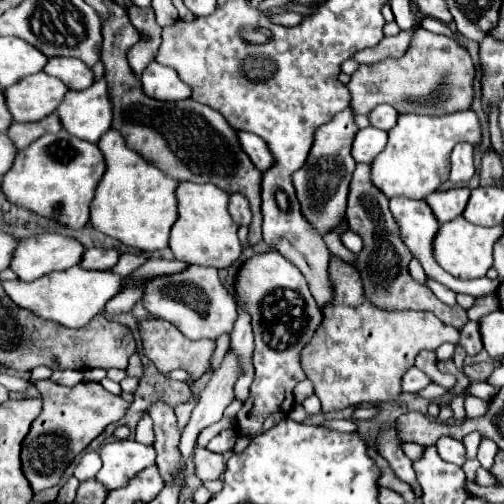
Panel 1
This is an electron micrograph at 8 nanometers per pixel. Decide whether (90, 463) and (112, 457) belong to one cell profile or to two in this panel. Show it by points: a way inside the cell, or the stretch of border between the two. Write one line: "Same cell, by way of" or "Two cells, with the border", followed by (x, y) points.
Two cells, with the border (95, 479), (95, 476), (99, 473), (99, 470), (102, 468), (102, 460), (98, 452)

